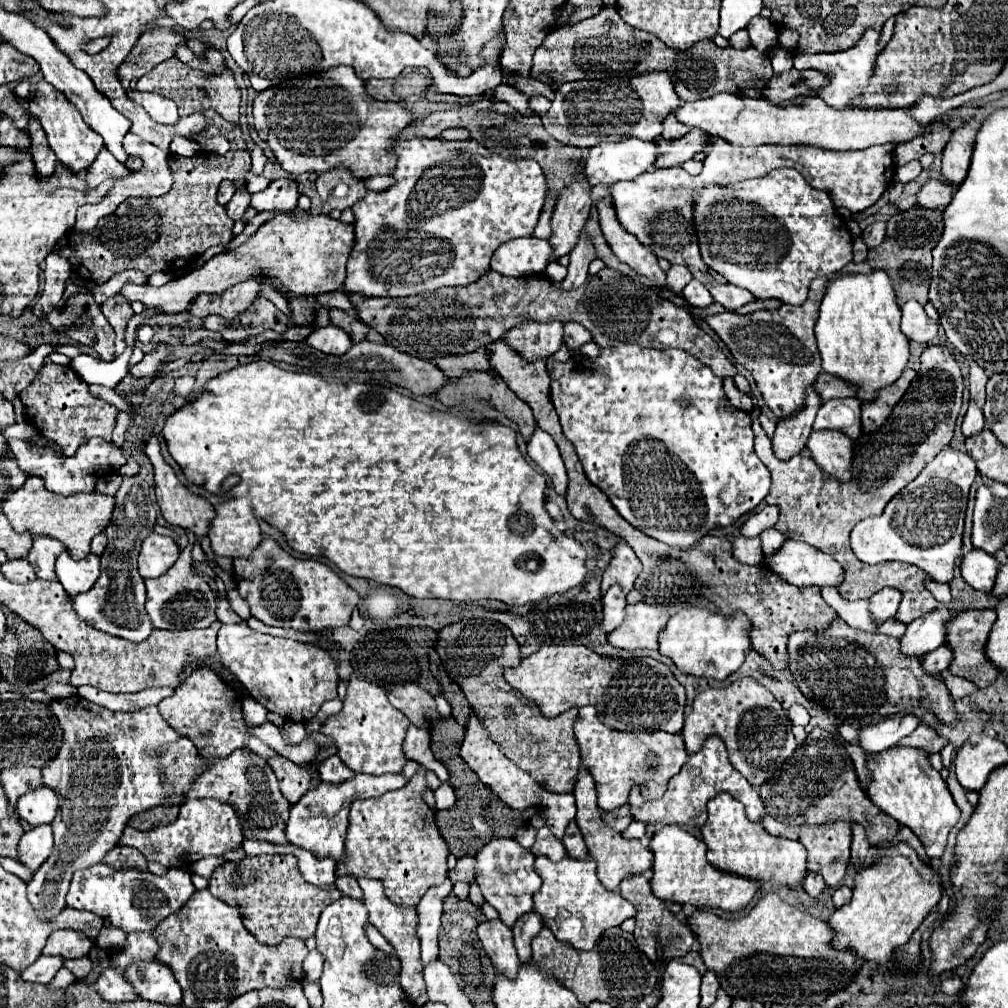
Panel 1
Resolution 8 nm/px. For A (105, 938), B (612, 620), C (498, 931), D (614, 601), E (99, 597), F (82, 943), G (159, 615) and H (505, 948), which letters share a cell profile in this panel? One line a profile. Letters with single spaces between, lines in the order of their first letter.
A
B D
C H
E
F
G

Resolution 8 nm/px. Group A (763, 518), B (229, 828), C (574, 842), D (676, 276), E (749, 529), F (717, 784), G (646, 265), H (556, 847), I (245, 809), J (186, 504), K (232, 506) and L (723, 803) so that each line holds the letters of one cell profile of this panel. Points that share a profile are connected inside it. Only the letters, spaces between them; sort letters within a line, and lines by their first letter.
A E
B
C
D
F
G
H
I
J
K
L

